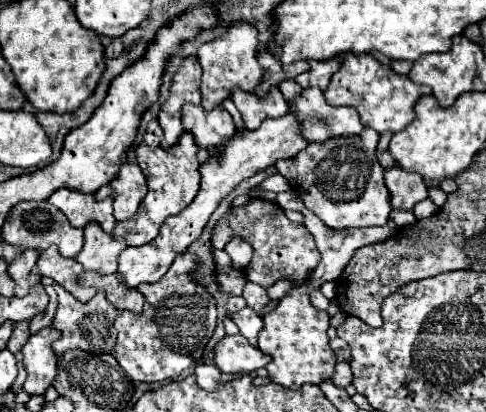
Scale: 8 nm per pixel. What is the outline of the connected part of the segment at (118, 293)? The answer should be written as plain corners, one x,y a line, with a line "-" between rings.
93,274
93,286
105,290
107,300
115,304
119,310
131,310
135,314
143,310
143,304
145,304
143,294
139,294
135,288
129,288
125,282
121,282
119,274
105,276
105,278

